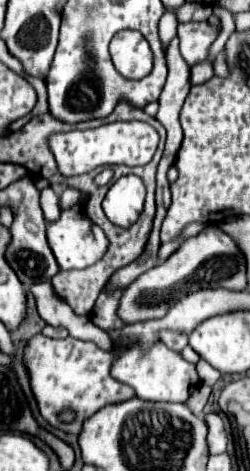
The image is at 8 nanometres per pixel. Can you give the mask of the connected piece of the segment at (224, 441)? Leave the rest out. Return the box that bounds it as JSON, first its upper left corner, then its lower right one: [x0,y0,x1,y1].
[206,413,230,455]

